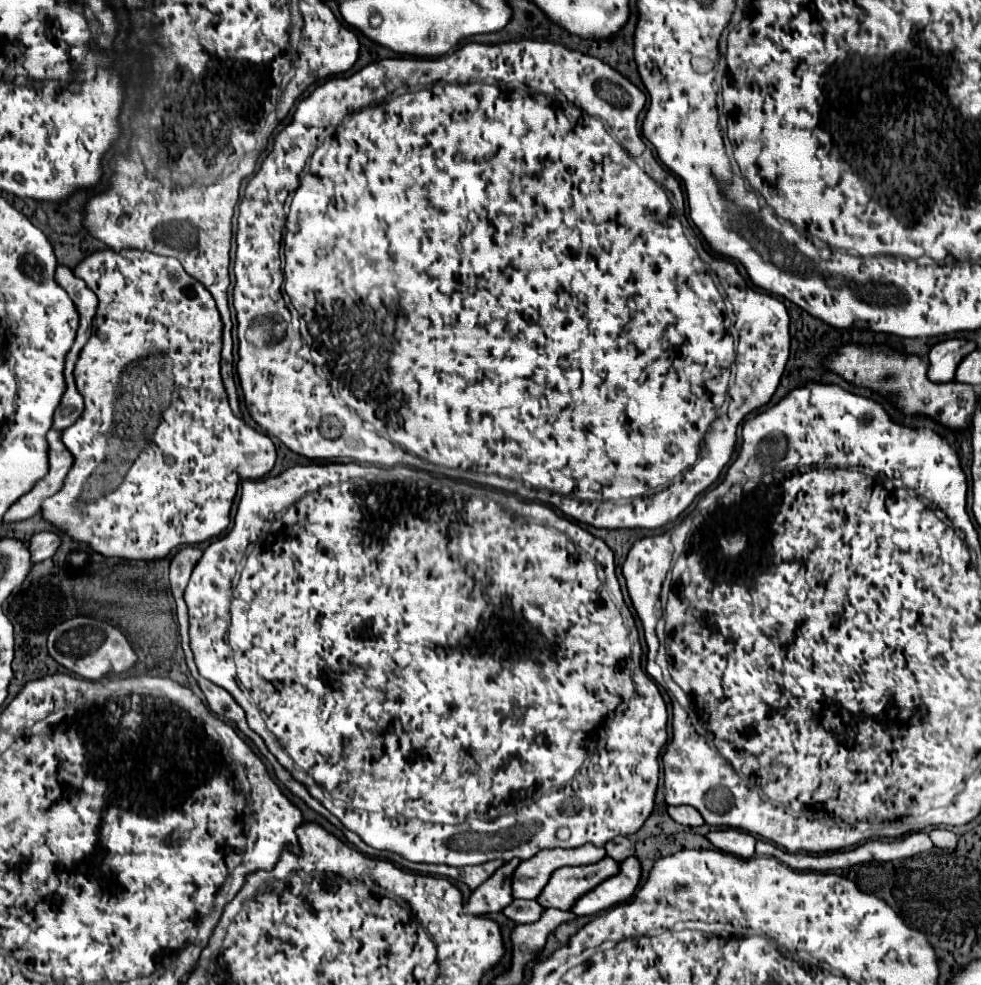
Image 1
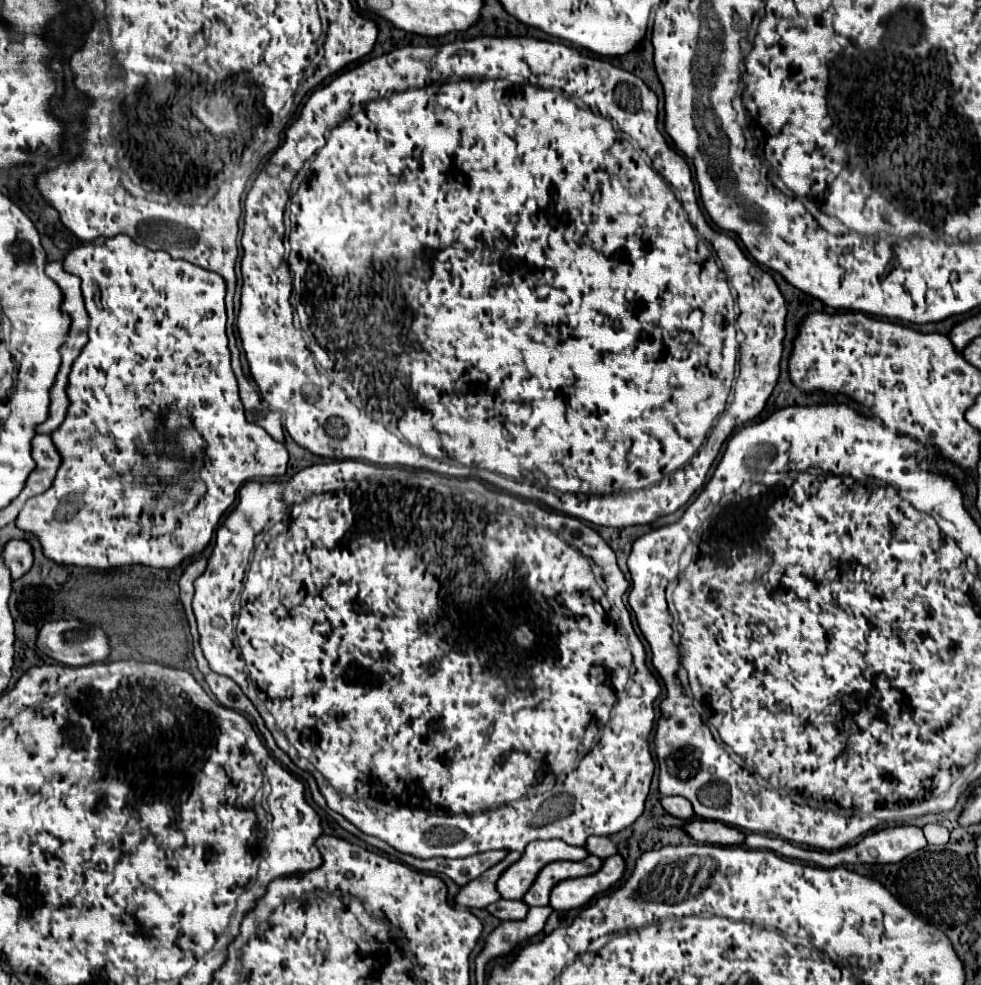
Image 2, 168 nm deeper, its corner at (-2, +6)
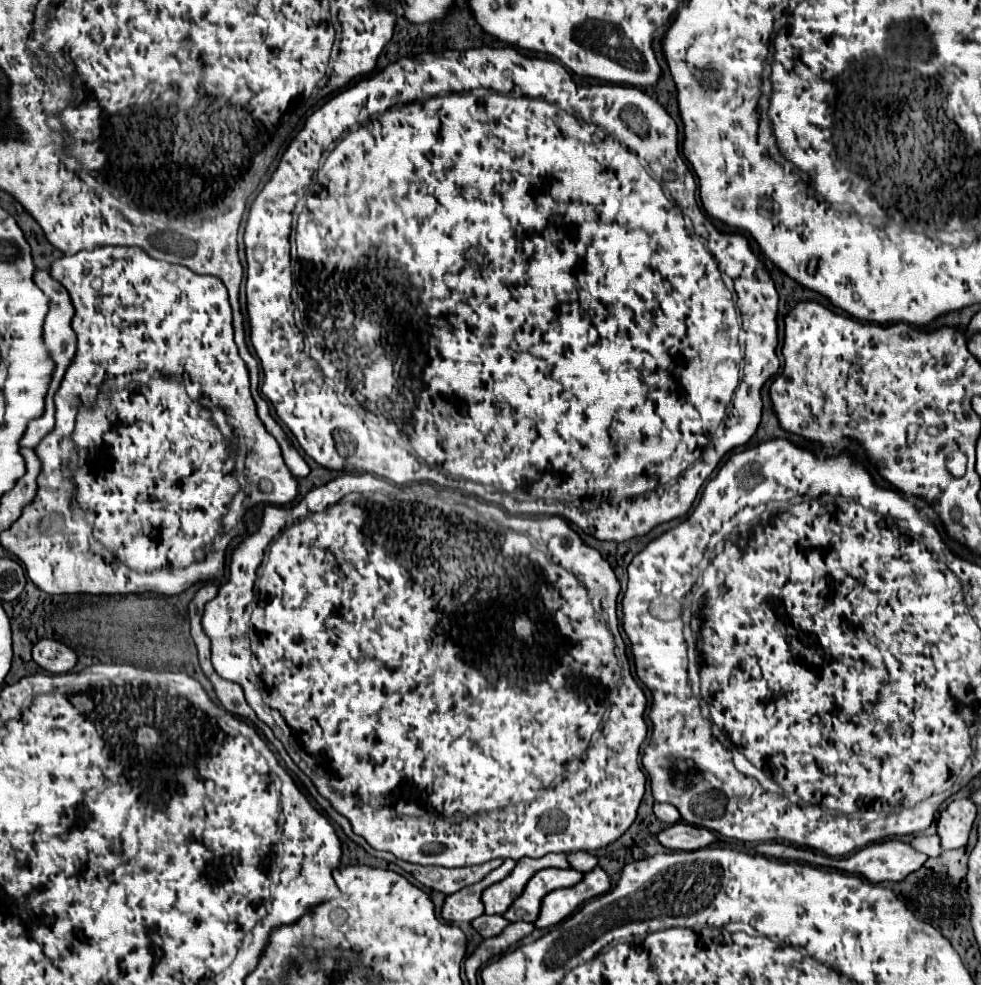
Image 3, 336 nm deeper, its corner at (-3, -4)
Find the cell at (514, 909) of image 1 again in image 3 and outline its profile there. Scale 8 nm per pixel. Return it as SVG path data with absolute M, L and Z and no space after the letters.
M483 914L483 916L479 916L479 918L475 918L475 920L471 922L471 926L473 926L483 938L493 938L493 936L501 934L507 924L509 924L509 922L505 922L505 918L503 918L503 916L497 916L497 914L495 914L495 916Z

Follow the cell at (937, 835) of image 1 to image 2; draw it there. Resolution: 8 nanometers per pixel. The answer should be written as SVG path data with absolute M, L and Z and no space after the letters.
M926 824L922 830L924 830L924 836L930 844L946 844L950 840L948 828L944 828L940 824Z

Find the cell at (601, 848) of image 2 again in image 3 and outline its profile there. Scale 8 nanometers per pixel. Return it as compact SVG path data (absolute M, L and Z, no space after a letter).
M573 852L573 854L567 854L567 860L569 860L569 866L573 870L579 870L579 872L589 872L597 866L597 858L589 852Z

